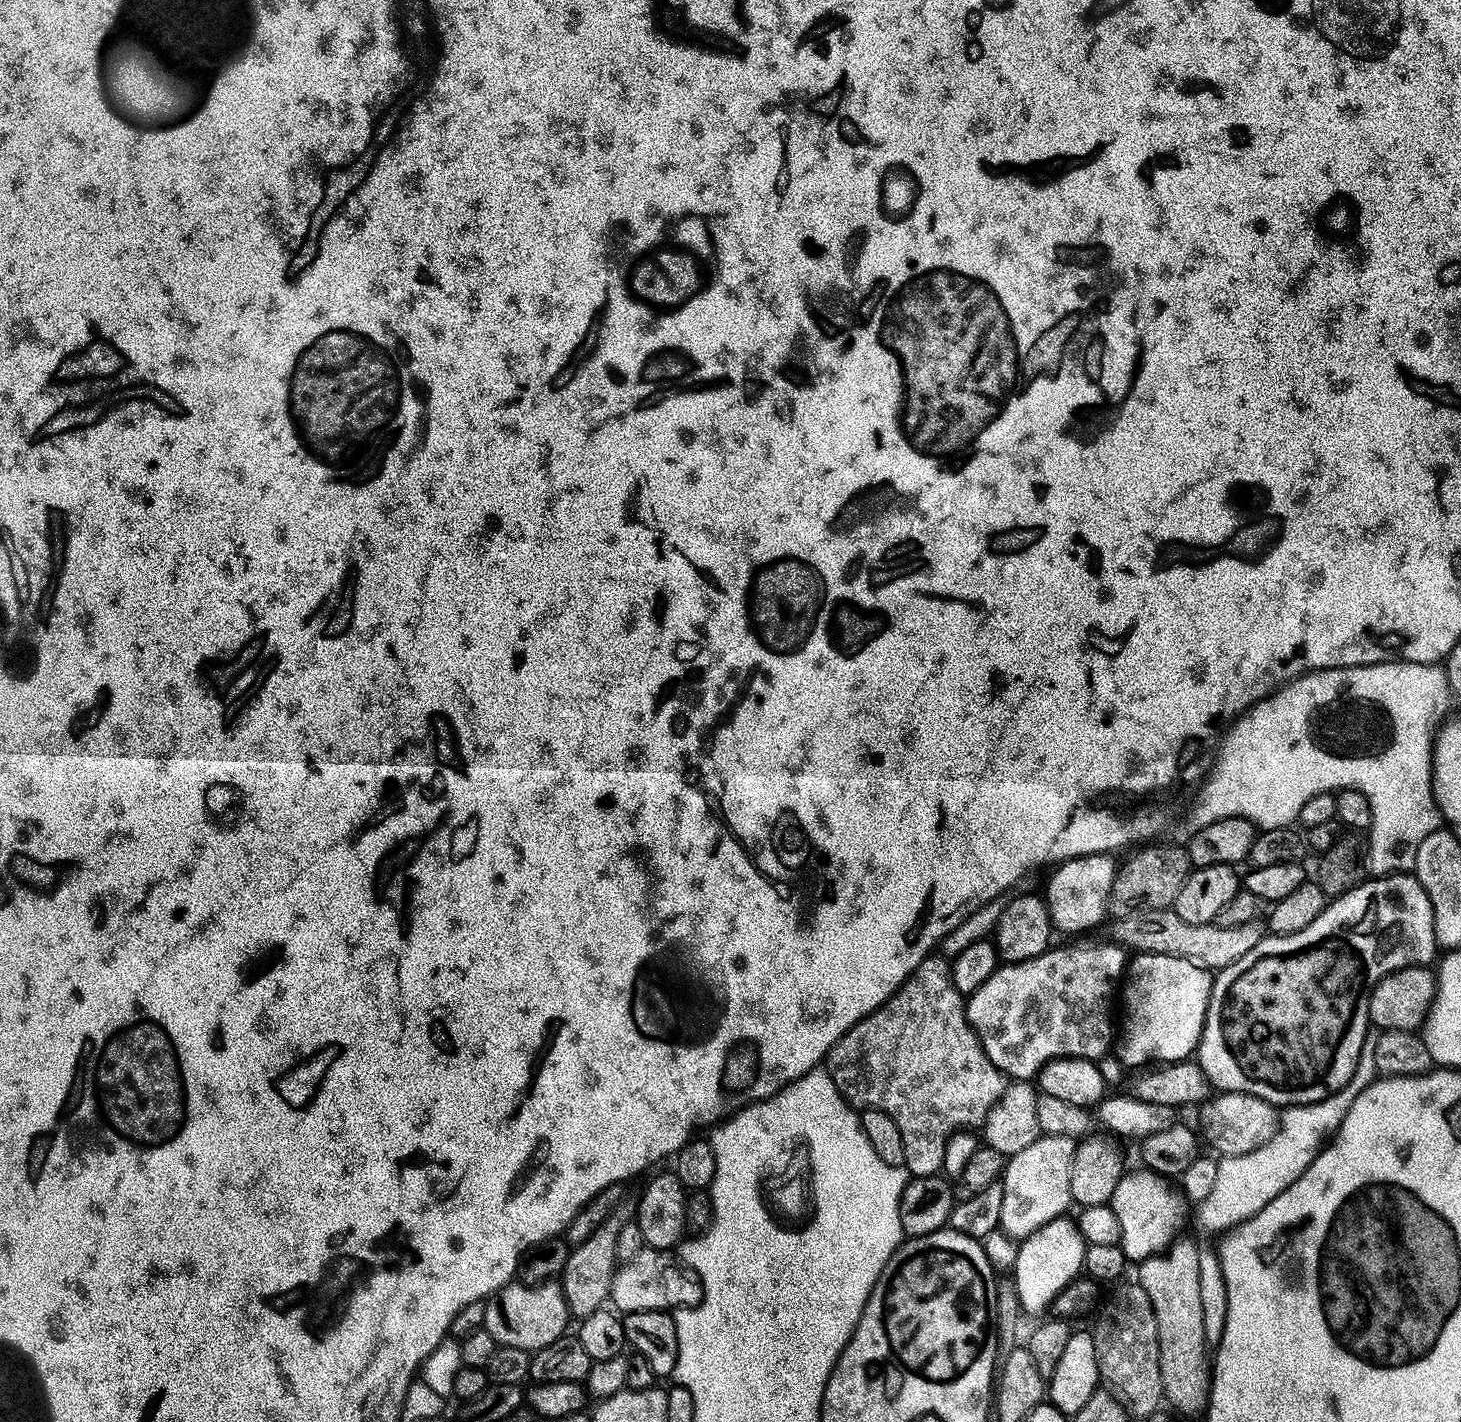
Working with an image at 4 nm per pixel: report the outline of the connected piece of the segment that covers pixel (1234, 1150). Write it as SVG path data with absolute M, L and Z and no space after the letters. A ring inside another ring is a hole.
M1220 1092L1205 1100L1198 1112L1198 1126L1205 1143L1209 1143L1217 1151L1215 1153L1223 1156L1250 1154L1250 1150L1266 1146L1266 1142L1270 1142L1270 1138L1274 1138L1280 1128L1280 1112L1277 1105L1262 1098L1254 1098L1254 1094Z

